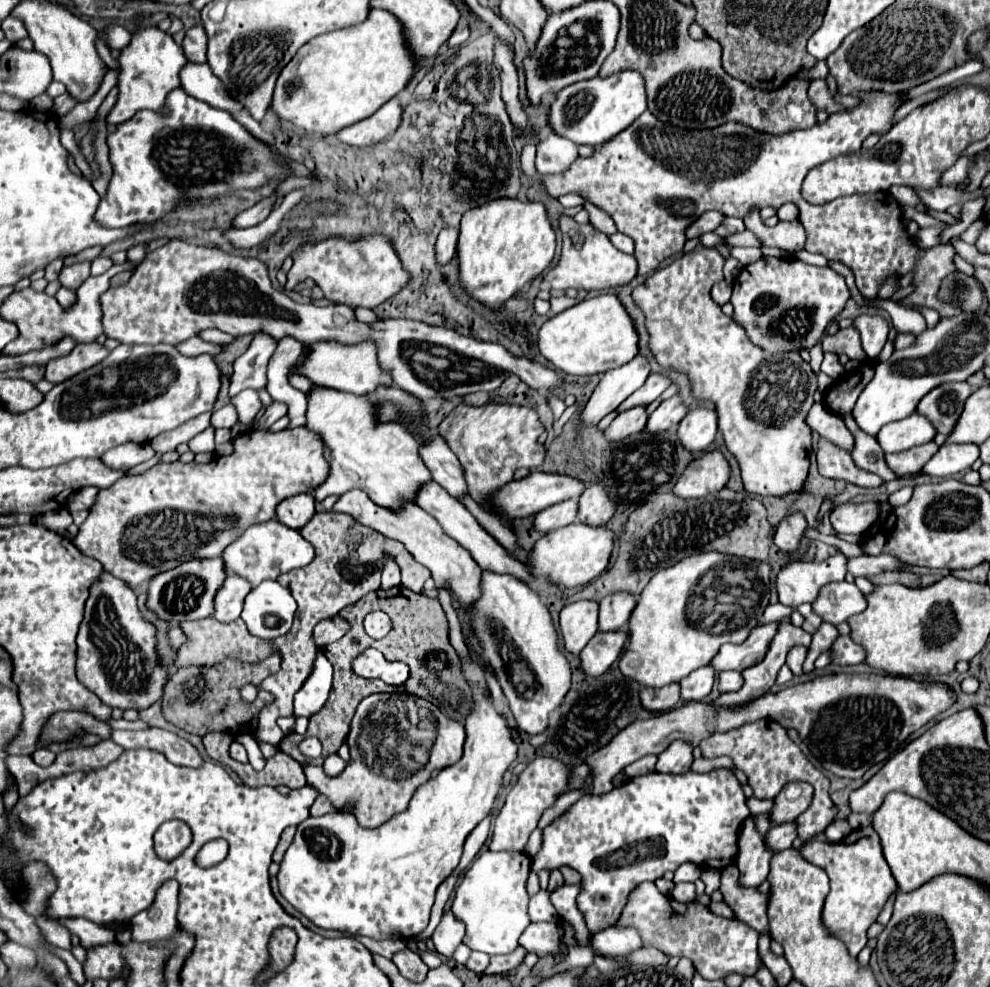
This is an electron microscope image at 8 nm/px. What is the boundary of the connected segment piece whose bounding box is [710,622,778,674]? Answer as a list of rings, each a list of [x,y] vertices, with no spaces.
[[[778,622],[756,626],[742,644],[722,644],[716,658],[710,660],[710,666],[714,668],[716,674],[724,670],[742,672],[750,666],[756,666],[758,662],[764,660],[770,640],[776,634],[776,628],[778,628]]]

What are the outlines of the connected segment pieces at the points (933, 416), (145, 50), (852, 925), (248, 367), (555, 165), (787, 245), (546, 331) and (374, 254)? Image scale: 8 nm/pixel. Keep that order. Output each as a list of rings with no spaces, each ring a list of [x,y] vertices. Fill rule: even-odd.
[[[946,382],[946,386],[930,390],[930,394],[926,394],[926,398],[918,404],[916,412],[926,416],[940,434],[948,436],[970,394],[972,390],[968,382]]]
[[[138,14],[132,18],[132,40],[122,50],[118,62],[120,62],[120,76],[118,76],[118,102],[108,114],[106,122],[110,128],[114,128],[120,122],[130,120],[138,110],[164,110],[164,98],[170,90],[180,86],[178,72],[186,64],[186,56],[182,48],[172,40],[172,36],[158,26],[144,26],[144,20],[148,16]]]
[[[870,826],[860,828],[848,834],[844,840],[834,842],[834,844],[828,844],[822,840],[810,840],[800,848],[800,854],[808,862],[826,870],[832,890],[826,896],[824,910],[822,910],[824,926],[828,928],[832,936],[840,938],[846,944],[850,956],[856,958],[868,942],[866,932],[870,924],[876,922],[890,894],[898,890],[898,884],[882,854],[882,844],[880,844],[876,830]]]
[[[254,334],[248,350],[236,358],[234,376],[230,384],[230,396],[236,396],[244,388],[260,390],[266,386],[266,364],[276,348],[276,340],[268,334]]]
[[[550,132],[538,142],[536,170],[540,174],[562,174],[578,156],[578,146],[574,142]]]
[[[754,210],[748,218],[744,218],[746,230],[754,232],[760,242],[766,242],[768,248],[782,248],[782,250],[800,250],[806,242],[806,232],[798,220],[792,222],[778,222],[774,228],[763,224],[758,210]]]
[[[600,294],[546,320],[538,332],[538,348],[558,370],[574,376],[590,376],[630,362],[638,354],[638,334],[620,300],[614,294]]]
[[[368,236],[362,240],[346,240],[346,238],[330,238],[318,244],[304,244],[294,254],[294,266],[288,272],[286,292],[306,280],[312,278],[324,292],[328,300],[346,304],[350,308],[364,306],[364,308],[376,308],[386,298],[394,296],[408,284],[408,274],[402,270],[400,260],[384,236]]]

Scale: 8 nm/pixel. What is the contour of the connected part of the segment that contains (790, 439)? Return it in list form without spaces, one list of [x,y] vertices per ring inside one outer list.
[[[698,244],[690,254],[684,254],[662,270],[656,270],[646,278],[644,284],[634,288],[632,298],[646,316],[646,330],[650,334],[648,348],[662,368],[674,368],[688,376],[692,396],[696,400],[710,400],[716,404],[718,430],[724,436],[726,448],[736,456],[740,464],[744,488],[748,492],[764,496],[800,492],[810,466],[808,458],[812,450],[812,430],[806,426],[806,414],[814,404],[818,374],[808,362],[802,360],[796,350],[784,350],[778,354],[760,350],[760,346],[754,346],[754,342],[746,338],[746,330],[742,330],[742,326],[732,322],[732,318],[720,310],[720,306],[712,300],[710,290],[716,282],[722,282],[722,268],[724,256],[716,248]]]

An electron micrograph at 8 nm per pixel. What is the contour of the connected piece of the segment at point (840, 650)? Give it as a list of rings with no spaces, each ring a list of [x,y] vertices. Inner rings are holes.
[[[838,636],[830,648],[830,656],[832,656],[832,664],[840,664],[840,666],[860,664],[866,658],[864,648],[856,642],[852,642],[850,636]]]

